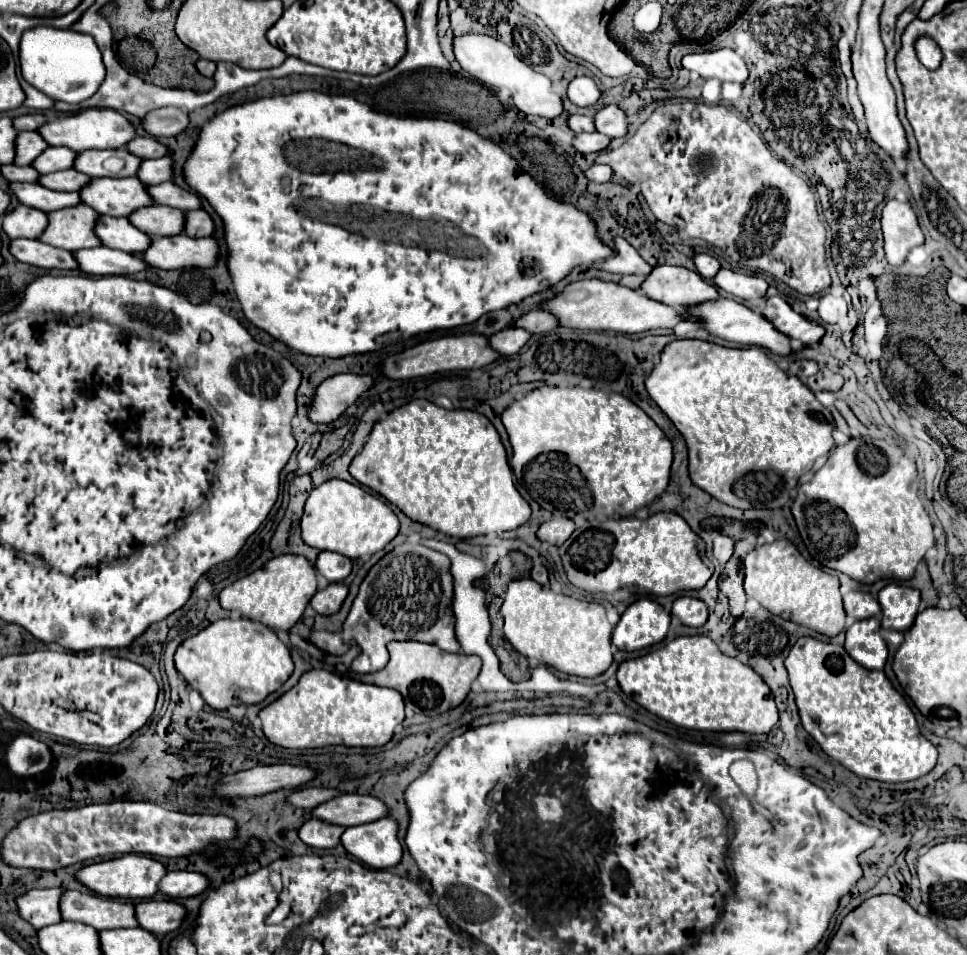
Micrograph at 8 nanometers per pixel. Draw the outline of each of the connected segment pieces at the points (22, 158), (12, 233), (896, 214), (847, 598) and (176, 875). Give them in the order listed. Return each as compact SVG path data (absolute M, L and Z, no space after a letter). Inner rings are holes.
M20 133L16 137L16 165L32 165L32 161L48 149L44 137L34 133Z
M18 205L14 211L6 213L2 223L2 229L10 239L20 239L20 237L38 239L46 227L48 227L46 213L26 205Z
M888 201L882 211L882 231L884 231L884 251L890 265L904 265L910 249L924 243L918 217L910 203Z
M850 591L843 596L843 603L846 615L854 619L868 619L880 613L880 603L870 593Z
M168 871L166 877L160 881L160 893L172 899L186 899L196 897L210 887L210 879L202 873L190 871Z

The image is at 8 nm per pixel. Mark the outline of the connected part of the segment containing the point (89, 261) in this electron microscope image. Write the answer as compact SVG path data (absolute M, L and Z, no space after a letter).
M96 247L96 249L82 249L74 253L80 271L88 275L134 275L138 271L144 271L148 265L136 257L128 255L124 251L108 249L108 247Z

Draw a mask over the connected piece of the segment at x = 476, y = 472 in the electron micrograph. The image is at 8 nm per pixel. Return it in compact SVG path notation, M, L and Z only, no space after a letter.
M414 399L398 409L394 409L384 421L378 421L368 437L368 443L364 445L364 449L354 457L354 461L350 463L350 475L360 481L362 485L374 489L376 493L380 493L384 499L388 499L392 505L396 505L404 515L408 515L412 521L418 521L418 523L424 523L436 531L442 531L450 537L476 537L476 535L486 535L486 533L502 533L502 531L510 531L510 529L516 529L520 525L524 525L528 519L530 519L530 505L526 503L526 499L518 493L518 489L514 487L514 473L508 465L508 455L506 455L506 449L500 441L500 435L496 431L496 427L490 423L488 417L480 415L478 411L470 411L470 409L442 409L426 399Z

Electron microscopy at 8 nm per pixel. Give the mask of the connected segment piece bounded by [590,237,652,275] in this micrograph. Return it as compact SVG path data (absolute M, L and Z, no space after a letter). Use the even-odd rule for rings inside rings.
M622 237L614 239L614 255L610 255L608 259L594 263L590 269L600 269L600 271L608 271L608 273L644 273L648 275L652 271L652 267L640 257L640 253Z

